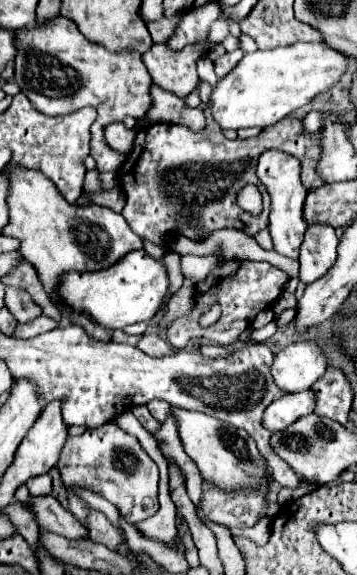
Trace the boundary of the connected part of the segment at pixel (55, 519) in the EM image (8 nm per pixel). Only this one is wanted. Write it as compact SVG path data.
M53 496L31 498L29 506L35 512L37 524L41 528L61 534L69 540L81 540L89 536L89 530L71 512L67 512Z

